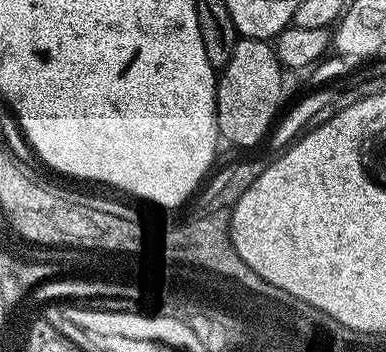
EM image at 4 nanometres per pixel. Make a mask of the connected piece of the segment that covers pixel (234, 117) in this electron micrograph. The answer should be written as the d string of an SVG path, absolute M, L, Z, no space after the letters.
M239 39L236 50L232 50L232 58L228 58L216 76L218 134L225 143L227 140L238 148L254 148L271 135L280 116L278 107L282 104L282 75L284 69L273 43Z

